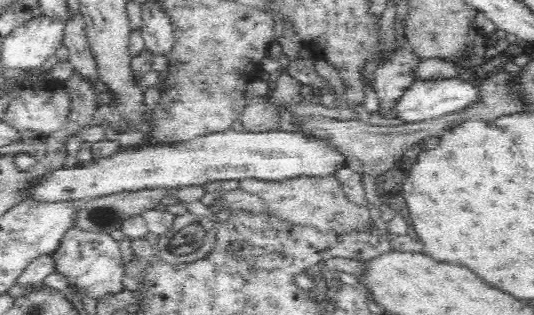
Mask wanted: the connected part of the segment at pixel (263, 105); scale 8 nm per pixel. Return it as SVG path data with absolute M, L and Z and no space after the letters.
M264 98L251 100L243 109L239 120L247 132L280 131L278 107Z

